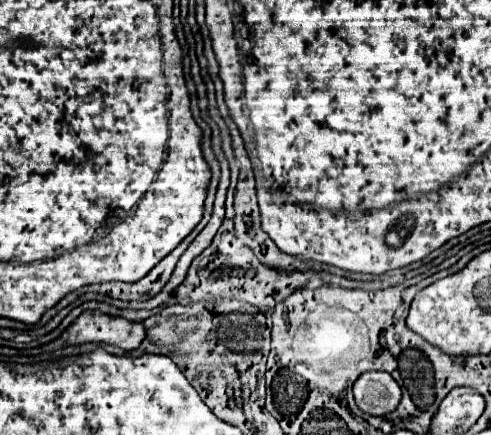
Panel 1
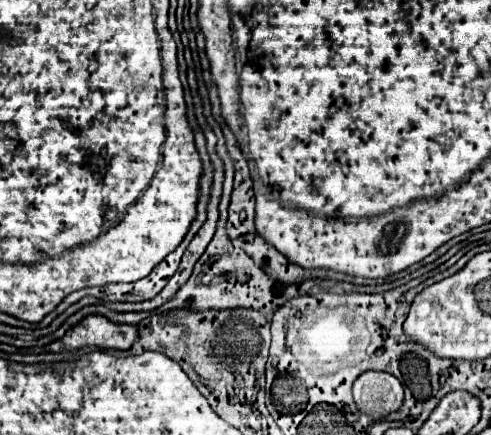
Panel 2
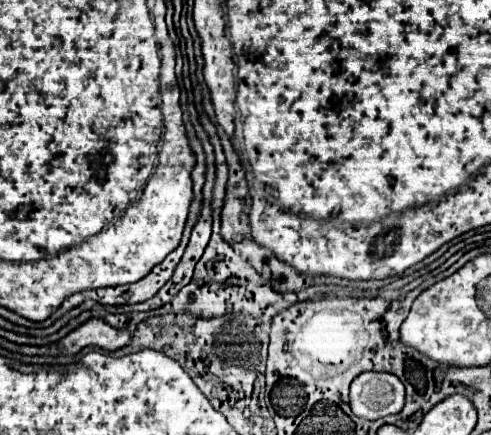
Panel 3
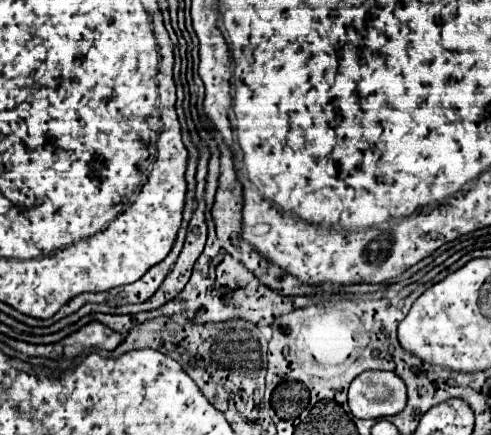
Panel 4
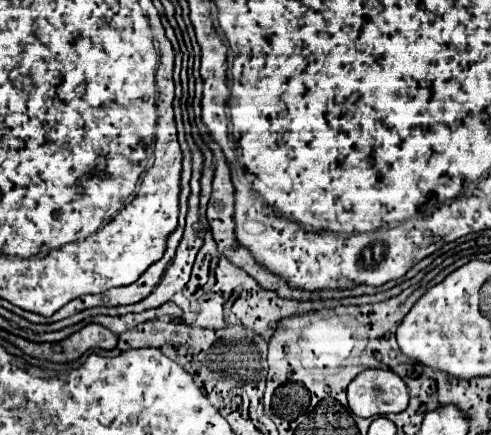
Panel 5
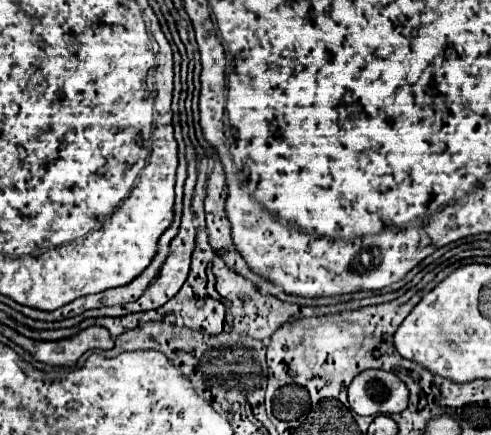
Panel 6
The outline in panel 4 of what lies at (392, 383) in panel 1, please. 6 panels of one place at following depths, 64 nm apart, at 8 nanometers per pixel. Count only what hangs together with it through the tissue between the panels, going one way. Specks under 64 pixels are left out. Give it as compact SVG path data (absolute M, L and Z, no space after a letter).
M368 370L348 388L348 406L356 418L384 418L404 410L406 384L394 372Z

